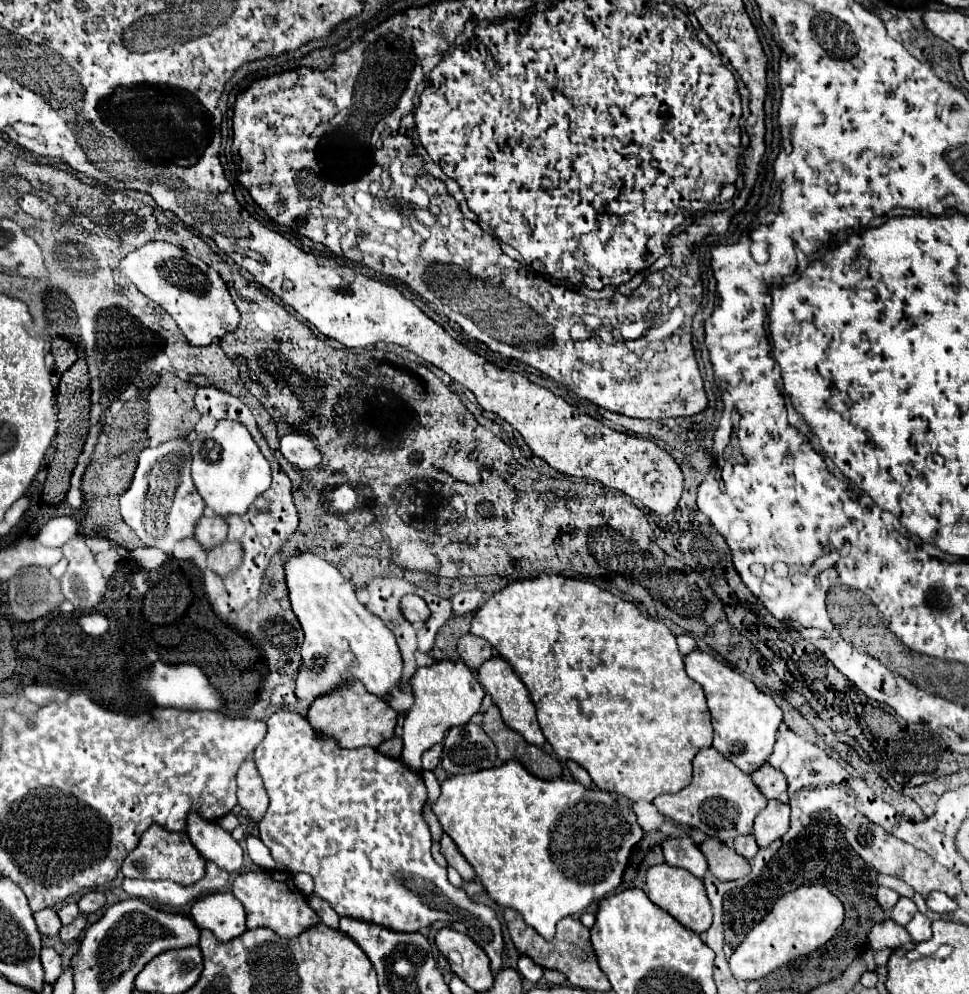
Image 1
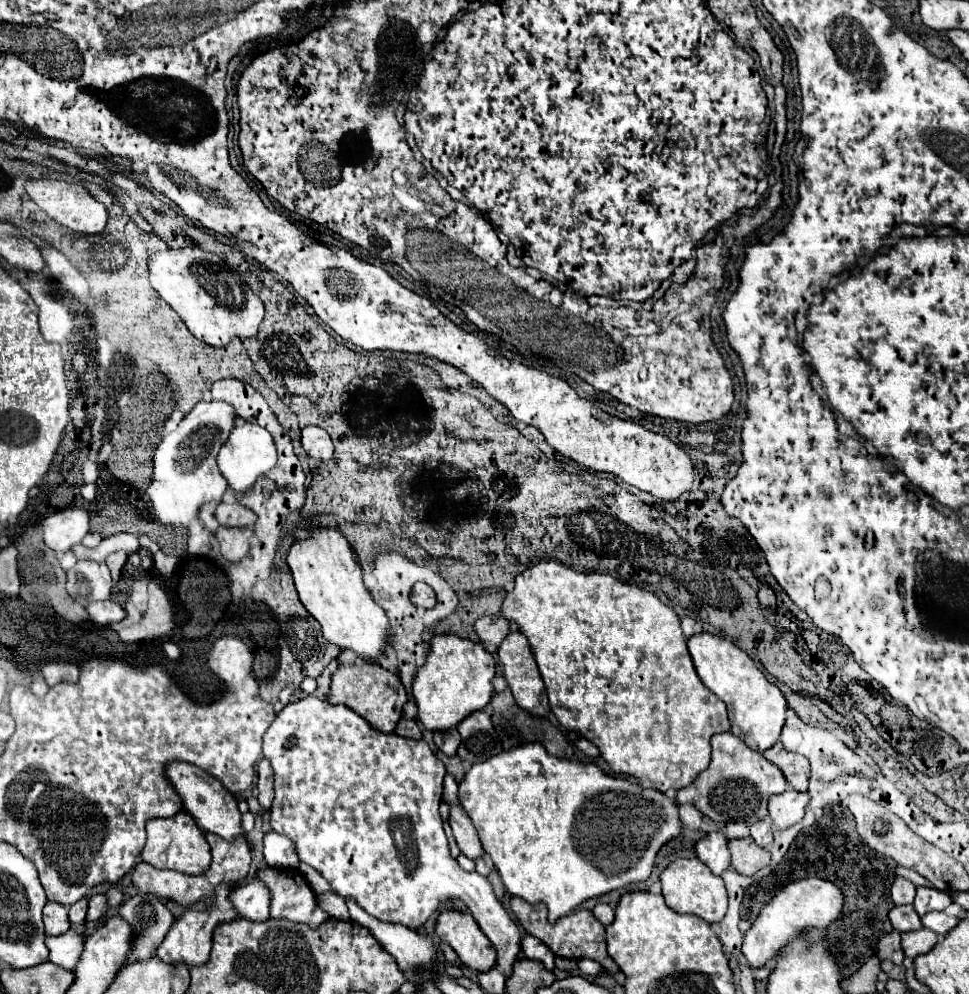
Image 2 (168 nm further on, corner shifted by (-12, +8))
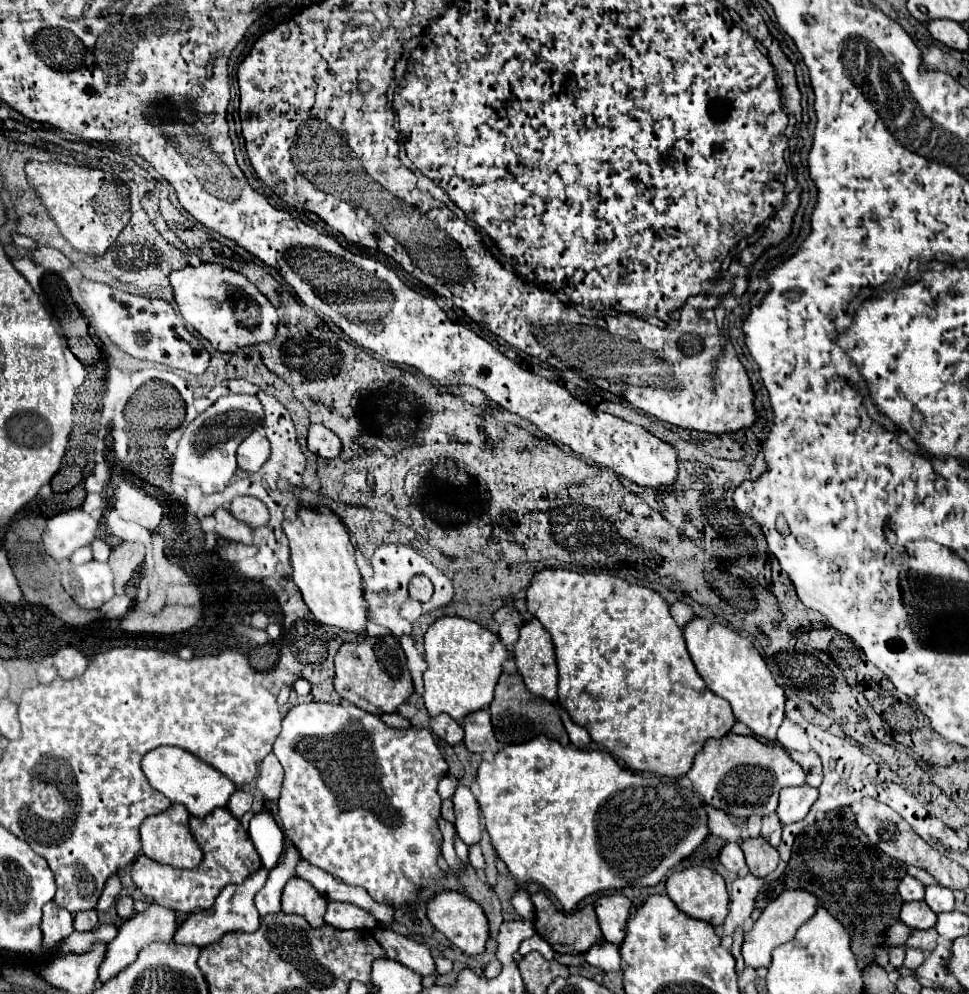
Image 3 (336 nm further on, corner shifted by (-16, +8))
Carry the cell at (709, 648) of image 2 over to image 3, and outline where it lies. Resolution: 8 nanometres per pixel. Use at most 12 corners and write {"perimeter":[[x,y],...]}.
{"perimeter":[[694,617],[684,639],[736,721],[774,741],[786,697],[752,641]]}

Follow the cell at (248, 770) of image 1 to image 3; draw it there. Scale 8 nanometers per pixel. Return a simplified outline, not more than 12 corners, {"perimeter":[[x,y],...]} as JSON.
{"perimeter":[[274,753],[260,763],[256,787],[264,799],[276,801],[282,767]]}

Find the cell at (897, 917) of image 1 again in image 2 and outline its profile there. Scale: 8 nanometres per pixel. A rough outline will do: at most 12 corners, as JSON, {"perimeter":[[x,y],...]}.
{"perimeter":[[918,887],[914,909],[922,917],[952,899],[934,887]]}

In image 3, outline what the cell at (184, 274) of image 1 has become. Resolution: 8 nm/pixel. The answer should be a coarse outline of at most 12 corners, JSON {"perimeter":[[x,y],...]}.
{"perimeter":[[220,263],[168,279],[186,329],[216,351],[276,335],[276,307]]}

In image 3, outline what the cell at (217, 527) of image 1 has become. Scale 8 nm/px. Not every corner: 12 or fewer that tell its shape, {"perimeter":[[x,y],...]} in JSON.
{"perimeter":[[234,497],[230,513],[250,527],[268,523],[254,497]]}

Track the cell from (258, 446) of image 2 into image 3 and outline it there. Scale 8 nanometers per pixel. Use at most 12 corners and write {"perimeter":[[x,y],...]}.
{"perimeter":[[252,431],[238,447],[238,469],[256,473],[270,441]]}

